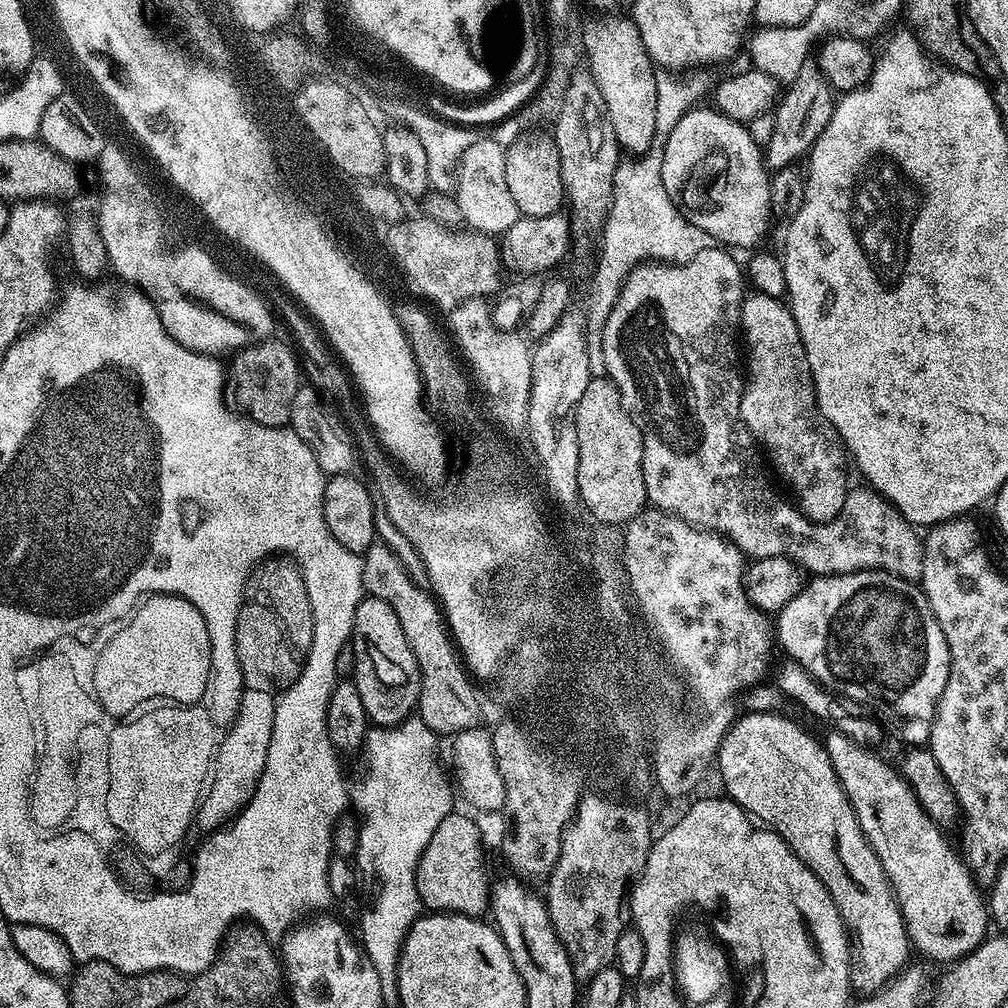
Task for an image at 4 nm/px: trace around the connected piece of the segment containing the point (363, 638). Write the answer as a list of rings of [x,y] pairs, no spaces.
[[[368,596],[357,607],[353,620],[350,639],[350,650],[356,656],[356,675],[354,682],[358,686],[358,694],[362,694],[362,706],[366,706],[366,714],[373,725],[387,730],[404,723],[417,711],[420,703],[420,666],[416,661],[410,642],[406,642],[406,634],[402,634],[402,622],[386,602]]]

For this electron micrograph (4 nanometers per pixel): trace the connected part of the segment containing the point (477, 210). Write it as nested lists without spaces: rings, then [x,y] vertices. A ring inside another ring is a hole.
[[[481,138],[474,142],[474,146],[470,146],[470,150],[466,150],[466,154],[462,154],[456,173],[454,197],[462,208],[469,229],[485,234],[502,234],[510,230],[510,226],[514,226],[521,214],[518,202],[514,200],[514,194],[510,194],[510,186],[506,184],[506,148],[503,143],[500,145],[496,140]]]

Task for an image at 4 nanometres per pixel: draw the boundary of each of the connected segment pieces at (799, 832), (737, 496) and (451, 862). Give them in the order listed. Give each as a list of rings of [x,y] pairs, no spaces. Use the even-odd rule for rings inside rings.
[[[775,711],[744,714],[741,721],[725,734],[718,761],[723,791],[749,816],[778,833],[793,854],[820,879],[822,886],[826,886],[834,898],[834,906],[838,906],[840,917],[844,919],[854,949],[854,959],[850,964],[851,987],[855,991],[857,988],[860,994],[877,992],[909,963],[910,941],[908,930],[904,927],[904,915],[893,899],[887,874],[860,829],[850,802],[843,795],[840,780],[832,769],[823,743],[815,740],[810,733],[803,732],[794,721],[776,715]]]
[[[717,246],[702,250],[690,262],[685,264],[669,264],[665,266],[660,262],[645,262],[639,268],[632,269],[628,279],[624,281],[620,296],[616,299],[616,305],[612,307],[612,313],[608,315],[608,321],[604,324],[604,341],[602,342],[602,354],[606,354],[607,379],[613,380],[616,384],[618,394],[622,398],[622,406],[630,414],[630,418],[644,433],[644,457],[642,458],[642,474],[644,485],[648,495],[648,504],[653,509],[667,513],[678,520],[684,520],[691,528],[701,528],[705,532],[715,533],[725,540],[736,545],[745,557],[761,560],[771,556],[784,556],[791,560],[796,568],[818,576],[841,576],[847,572],[867,572],[879,570],[891,572],[893,576],[900,577],[904,582],[919,581],[924,565],[924,545],[922,536],[913,525],[909,524],[891,504],[885,502],[875,491],[868,492],[849,491],[842,510],[834,519],[818,524],[815,520],[808,519],[795,503],[783,500],[776,493],[774,485],[768,481],[769,469],[762,459],[761,449],[755,440],[752,439],[752,431],[745,426],[743,420],[737,418],[733,413],[737,411],[738,404],[735,399],[728,400],[728,384],[736,380],[736,371],[742,368],[742,352],[736,349],[738,344],[738,325],[740,322],[740,305],[744,303],[746,295],[746,276],[741,265],[730,258],[730,254],[723,247]]]
[[[460,810],[442,818],[438,830],[434,830],[434,838],[430,838],[416,867],[416,885],[421,905],[433,913],[480,918],[489,911],[490,879],[480,845],[480,828]]]

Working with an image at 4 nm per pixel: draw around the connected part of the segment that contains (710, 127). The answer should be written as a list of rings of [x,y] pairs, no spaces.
[[[693,107],[670,130],[662,158],[662,182],[685,218],[698,230],[710,234],[717,245],[755,249],[756,243],[768,232],[771,219],[771,179],[762,155],[761,145],[750,138],[747,127],[716,111],[715,107]]]

